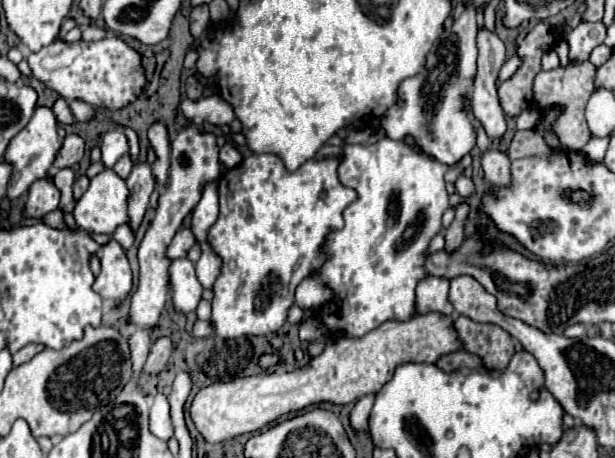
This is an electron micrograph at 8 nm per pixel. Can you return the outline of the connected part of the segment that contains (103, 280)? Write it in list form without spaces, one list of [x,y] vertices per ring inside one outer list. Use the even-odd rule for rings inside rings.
[[[111,240],[107,246],[101,246],[97,256],[101,258],[101,272],[95,278],[93,290],[103,298],[117,302],[117,306],[129,296],[133,286],[131,268],[123,248]]]

